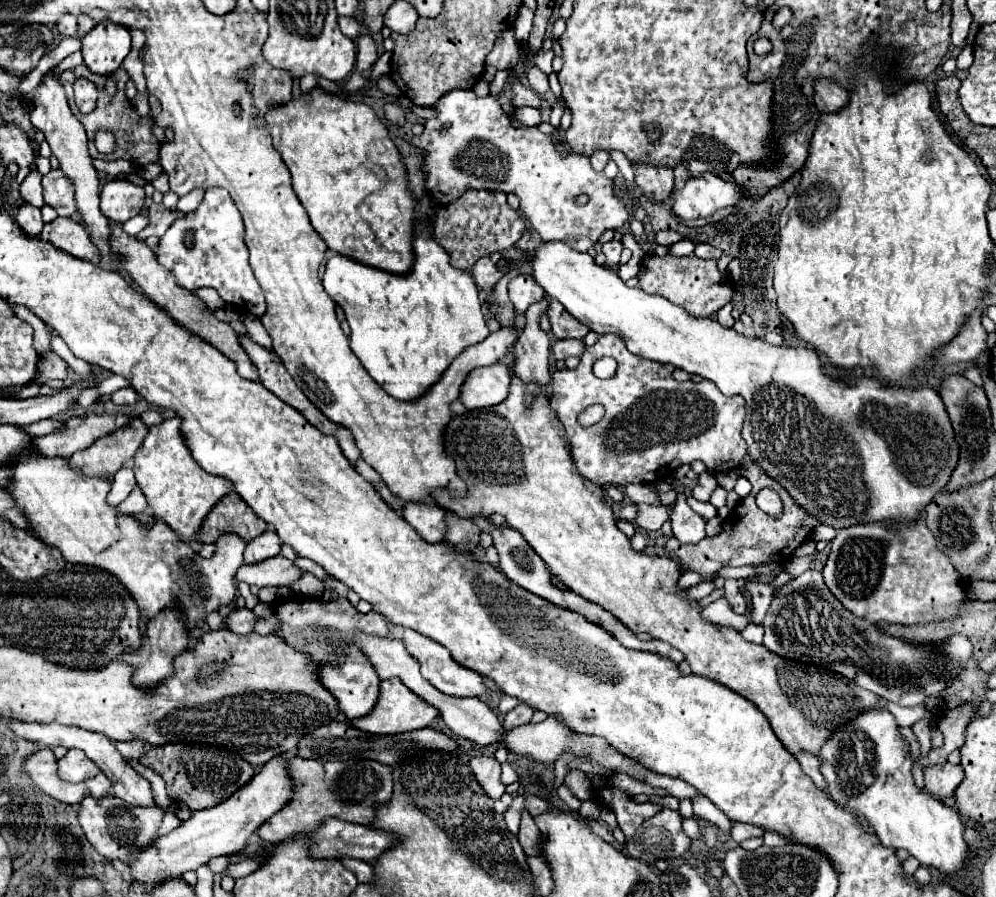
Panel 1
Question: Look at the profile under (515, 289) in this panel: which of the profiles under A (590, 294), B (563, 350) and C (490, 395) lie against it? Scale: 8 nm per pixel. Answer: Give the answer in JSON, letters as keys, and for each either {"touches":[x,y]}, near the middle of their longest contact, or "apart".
{"A":{"touches":[537,284]},"B":"apart","C":"apart"}

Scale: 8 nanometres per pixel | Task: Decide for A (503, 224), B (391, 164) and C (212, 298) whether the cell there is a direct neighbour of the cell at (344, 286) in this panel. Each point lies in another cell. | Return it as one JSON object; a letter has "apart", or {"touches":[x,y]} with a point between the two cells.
{"A":{"touches":[445,251]},"B":{"touches":[380,268]},"C":"apart"}

